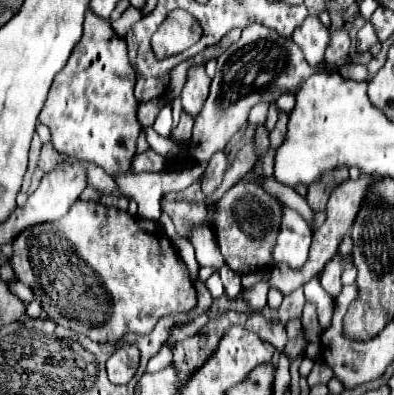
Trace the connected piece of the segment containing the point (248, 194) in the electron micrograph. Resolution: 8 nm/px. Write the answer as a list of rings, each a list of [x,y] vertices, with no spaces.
[[[238,183],[224,193],[224,197],[218,201],[216,213],[210,213],[208,221],[212,227],[216,223],[216,239],[222,257],[232,271],[244,275],[270,267],[272,251],[282,223],[280,211],[282,207],[278,205],[278,199],[252,183]]]

